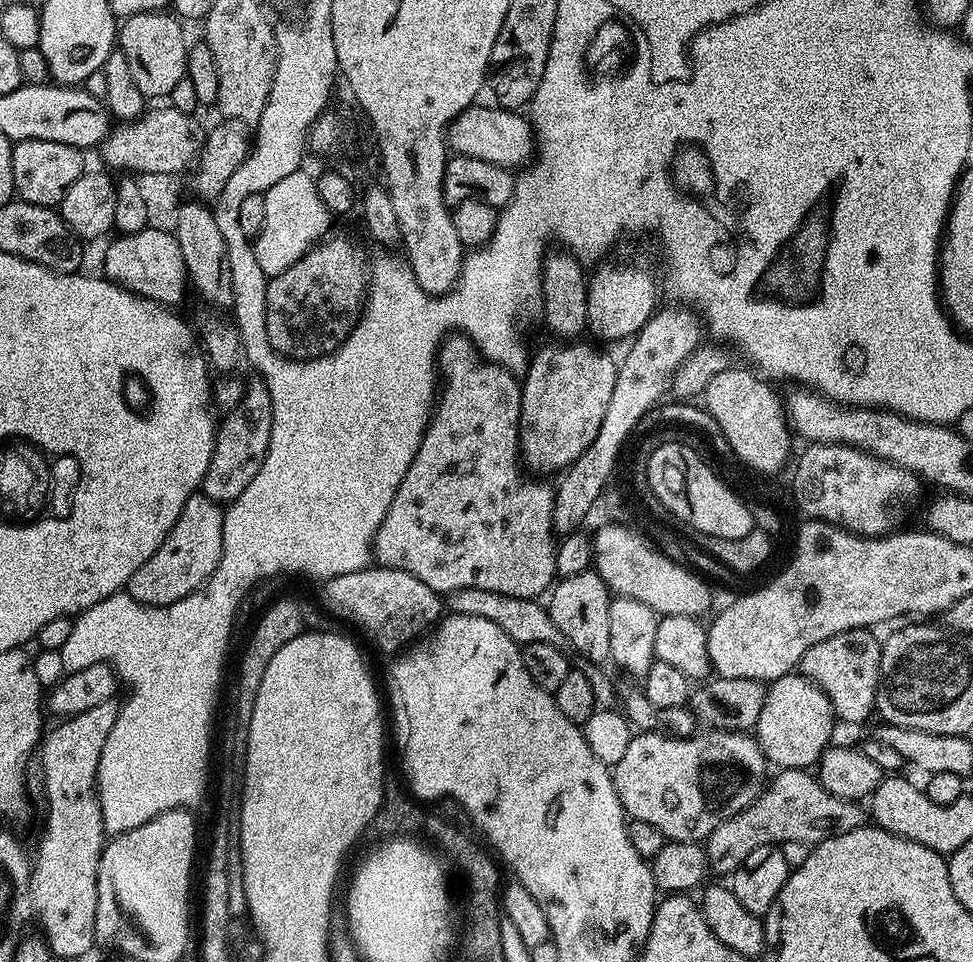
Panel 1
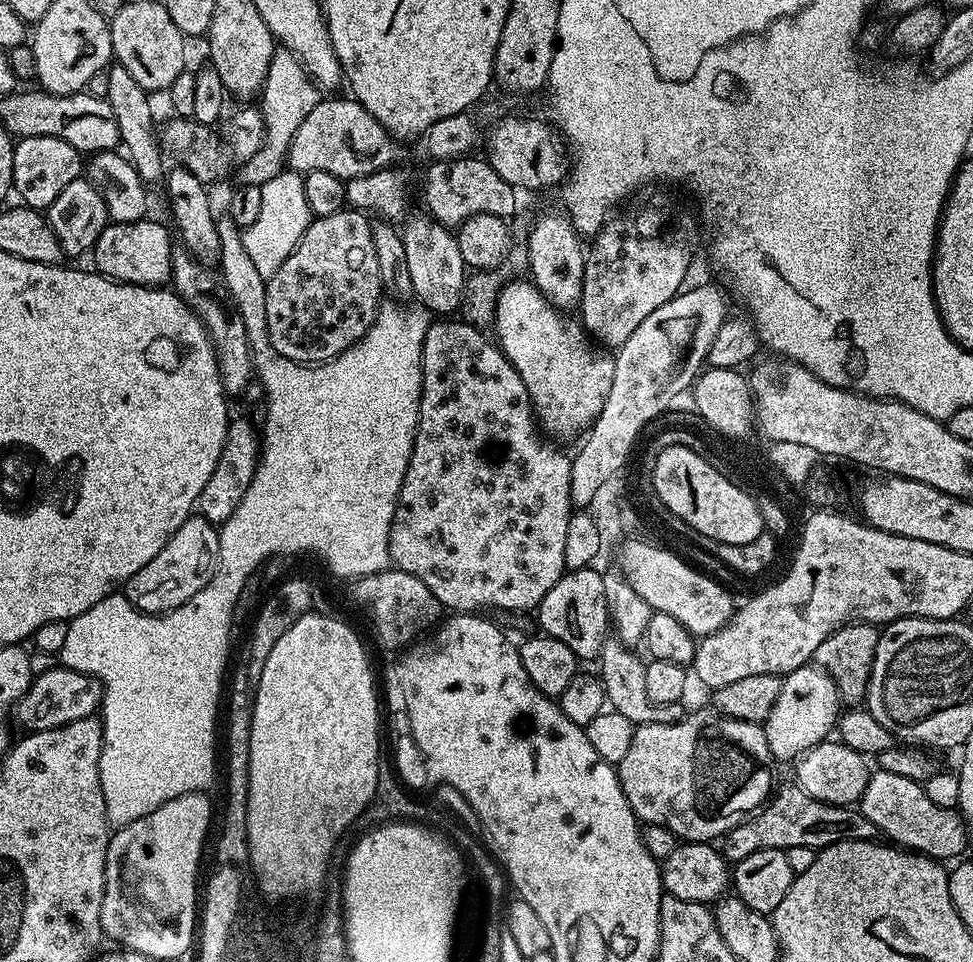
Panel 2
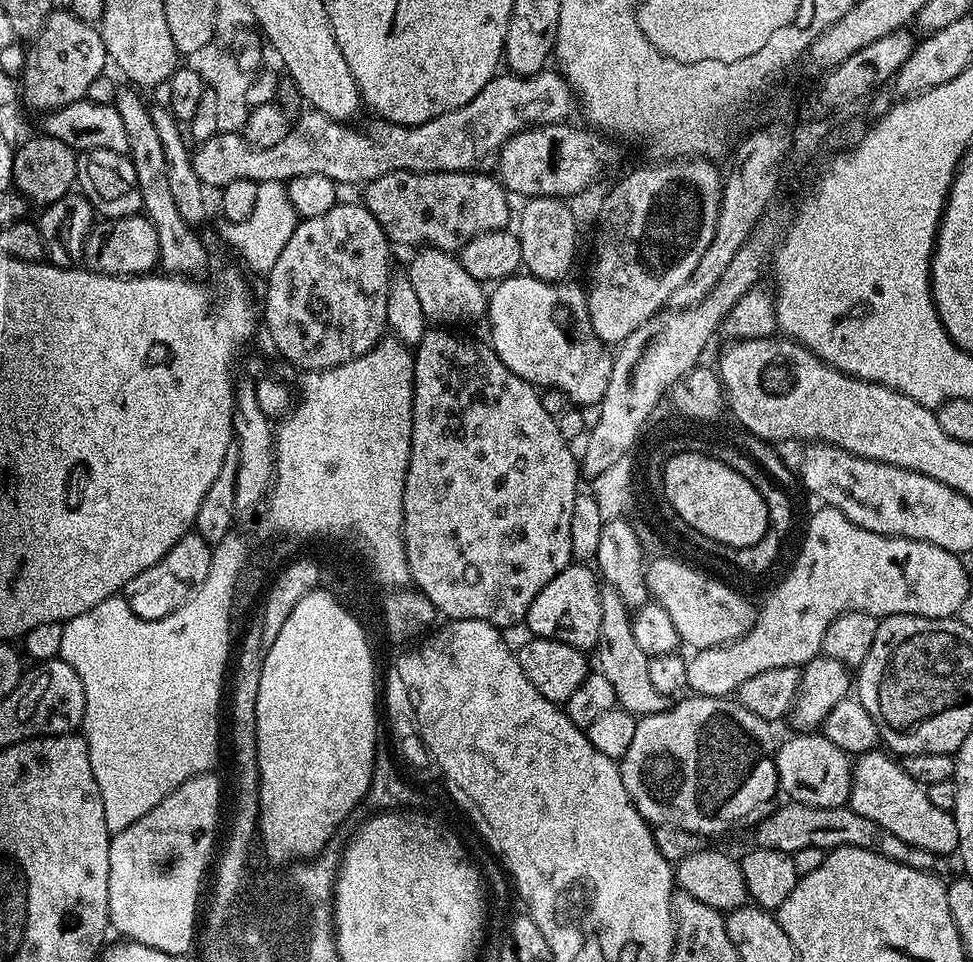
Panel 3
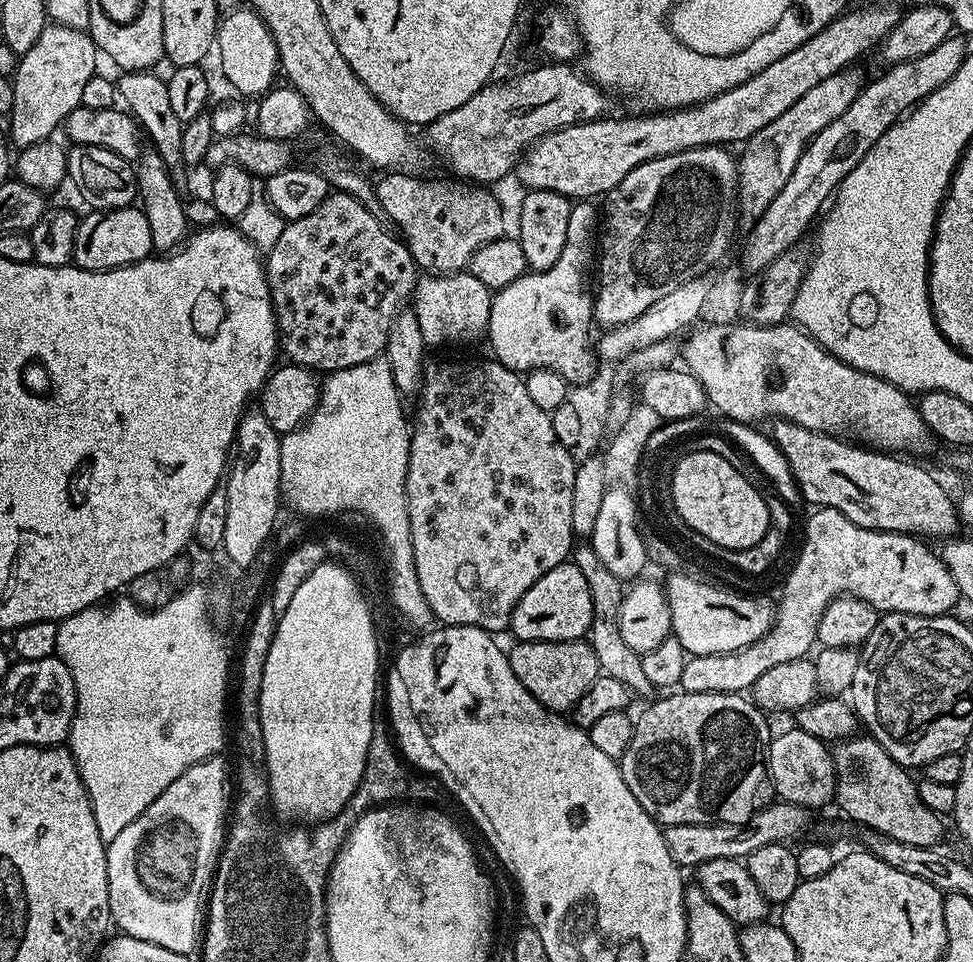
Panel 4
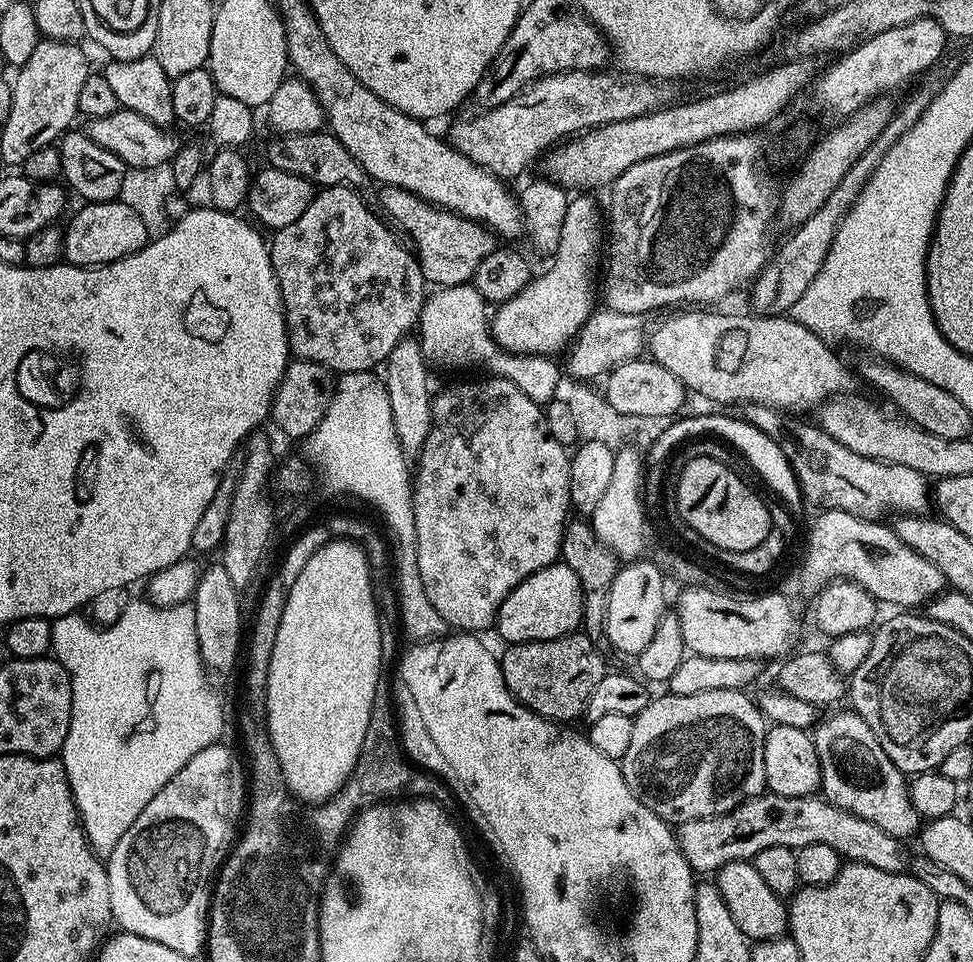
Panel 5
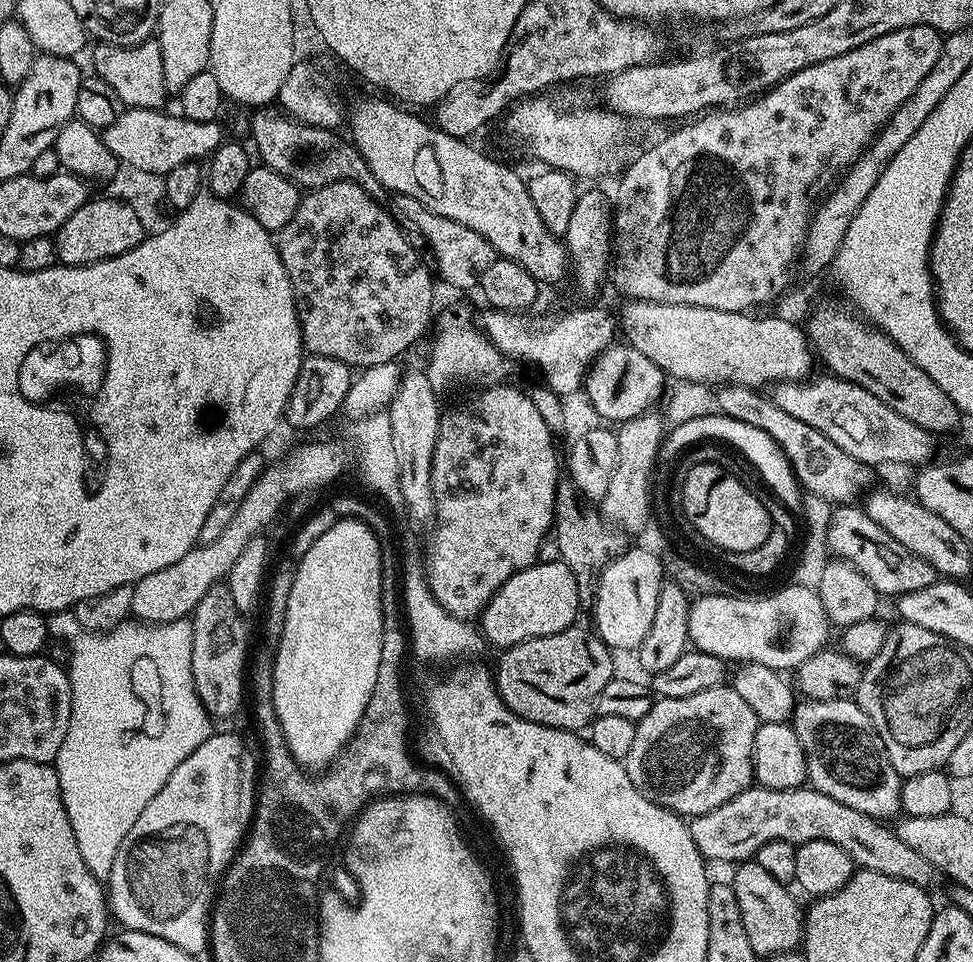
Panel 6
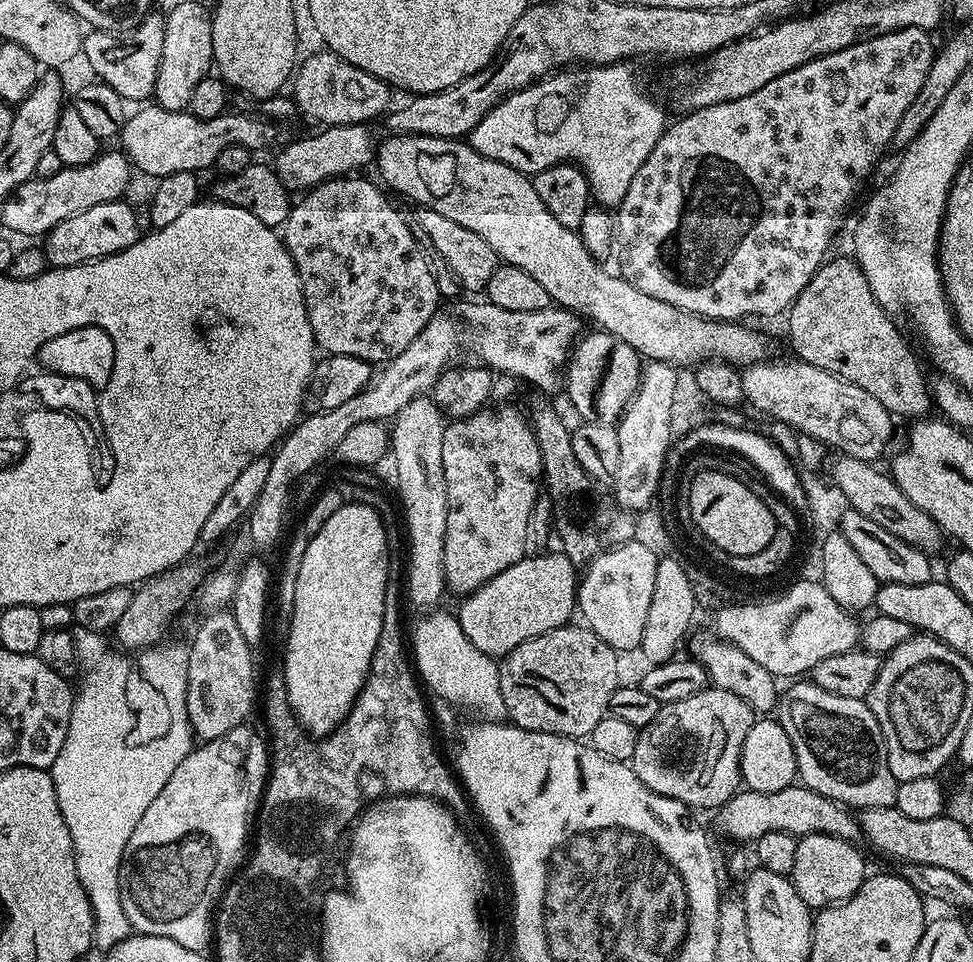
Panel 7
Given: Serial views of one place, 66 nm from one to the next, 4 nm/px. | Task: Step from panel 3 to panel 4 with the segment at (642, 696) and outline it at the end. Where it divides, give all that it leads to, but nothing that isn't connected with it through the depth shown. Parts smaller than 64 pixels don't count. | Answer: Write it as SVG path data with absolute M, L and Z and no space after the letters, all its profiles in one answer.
M580 542L573 547L570 562L582 570L586 578L586 586L590 586L590 598L594 602L594 619L592 619L592 630L590 643L600 663L600 670L603 675L618 678L637 697L653 695L652 683L646 679L646 673L642 666L642 655L639 652L630 650L626 638L620 629L620 607L622 598L626 591L625 585L602 566L602 558L592 549L591 543Z

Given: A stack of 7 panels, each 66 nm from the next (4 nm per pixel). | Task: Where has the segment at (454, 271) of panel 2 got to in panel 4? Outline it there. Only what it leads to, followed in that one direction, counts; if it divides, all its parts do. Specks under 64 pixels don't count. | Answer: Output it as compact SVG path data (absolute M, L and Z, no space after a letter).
M465 270L462 272L449 272L447 274L424 274L416 281L416 290L414 293L414 311L418 318L418 326L422 326L422 338L425 345L432 346L432 344L464 344L467 340L476 340L485 335L488 331L488 319L490 318L490 310L492 309L493 293L486 286L482 286L482 282L478 282L478 278L474 278L472 273Z

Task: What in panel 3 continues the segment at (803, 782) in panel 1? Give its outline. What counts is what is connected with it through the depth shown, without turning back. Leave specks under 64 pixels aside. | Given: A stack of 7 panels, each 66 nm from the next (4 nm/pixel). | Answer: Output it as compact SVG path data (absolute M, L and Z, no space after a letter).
M784 802L777 812L769 811L760 825L757 823L757 848L773 848L789 854L798 850L806 850L806 846L818 846L825 850L858 846L871 852L882 854L882 858L890 858L894 862L902 862L914 870L944 874L948 868L948 860L943 856L935 856L930 850L922 850L918 846L910 846L910 842L902 842L902 838L890 834L890 830L882 830L878 822L870 822L870 818L862 818L850 806L842 808L815 808L795 802Z

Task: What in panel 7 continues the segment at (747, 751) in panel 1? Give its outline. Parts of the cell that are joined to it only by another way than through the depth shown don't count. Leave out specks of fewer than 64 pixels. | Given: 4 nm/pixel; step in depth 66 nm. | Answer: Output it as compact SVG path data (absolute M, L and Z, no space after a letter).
M715 686L703 688L698 694L690 694L690 698L663 705L654 722L639 729L638 746L634 746L630 766L636 777L654 794L674 798L690 810L719 810L741 787L742 742L746 742L746 734L753 722L754 709L742 698L738 698L738 694L730 694Z

